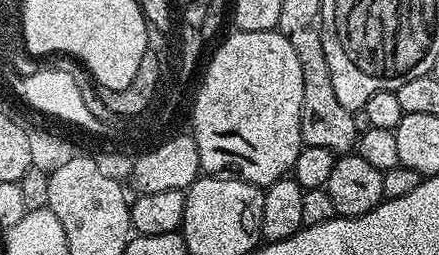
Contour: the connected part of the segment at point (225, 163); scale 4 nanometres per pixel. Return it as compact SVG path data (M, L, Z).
M232 30L231 36L216 49L211 55L211 60L205 63L205 68L210 74L207 77L206 86L203 87L199 97L199 104L195 110L195 121L198 124L198 134L195 138L197 145L197 157L200 168L209 175L223 175L238 177L255 183L258 187L266 189L270 183L275 183L284 178L294 168L297 161L297 153L305 145L301 137L301 105L303 104L303 78L301 77L301 61L297 61L297 53L293 53L293 45L278 30L262 31L261 33L249 33L248 31Z

